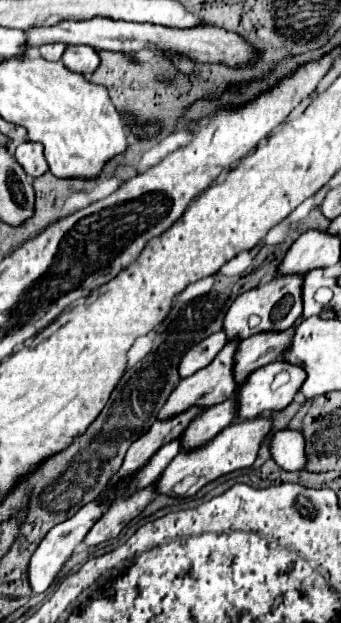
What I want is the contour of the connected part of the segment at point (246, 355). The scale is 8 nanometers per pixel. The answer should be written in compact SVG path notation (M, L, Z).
M302 316L296 320L294 326L280 332L258 332L246 338L240 344L240 352L236 352L236 382L240 384L248 374L258 370L264 364L280 360L294 338L294 328L300 324Z

